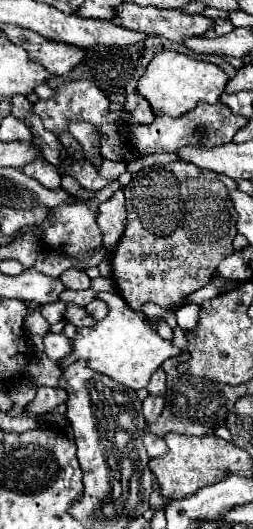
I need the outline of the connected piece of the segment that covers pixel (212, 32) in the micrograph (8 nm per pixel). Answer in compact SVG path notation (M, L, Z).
M213 19L213 27L205 33L205 37L221 37L233 29L233 23L229 19Z

